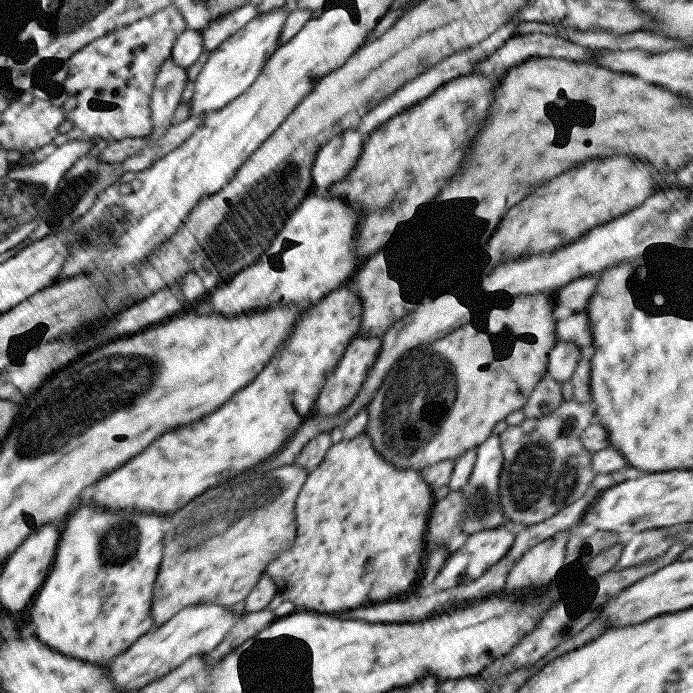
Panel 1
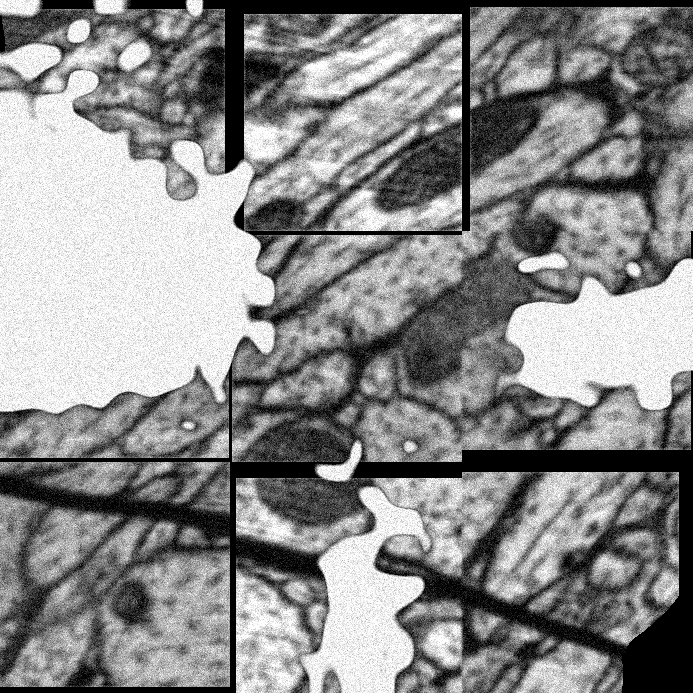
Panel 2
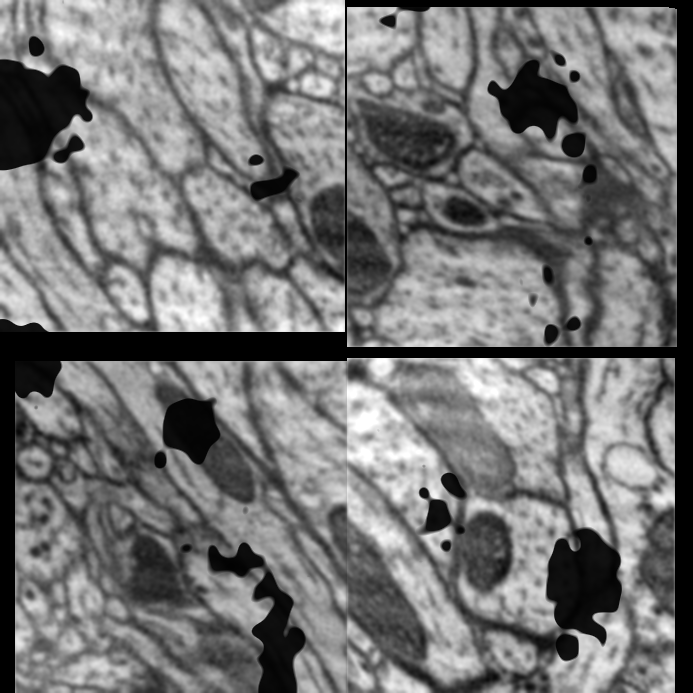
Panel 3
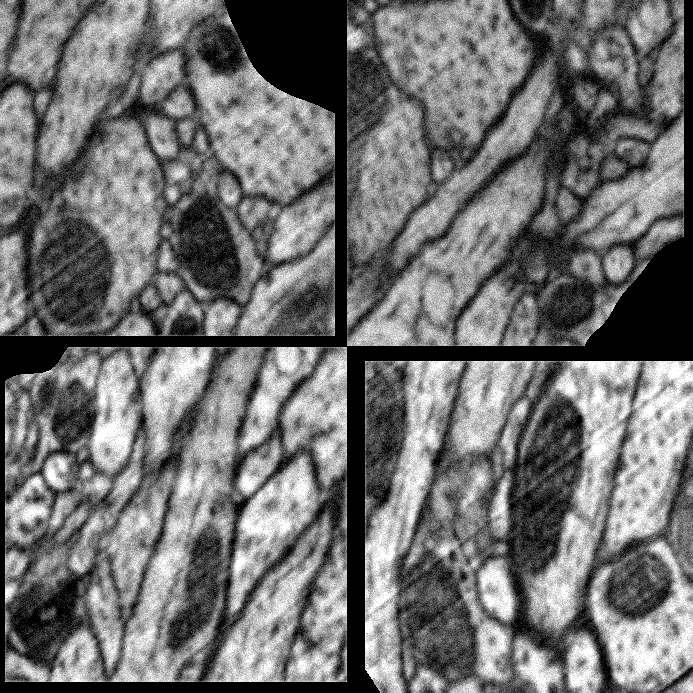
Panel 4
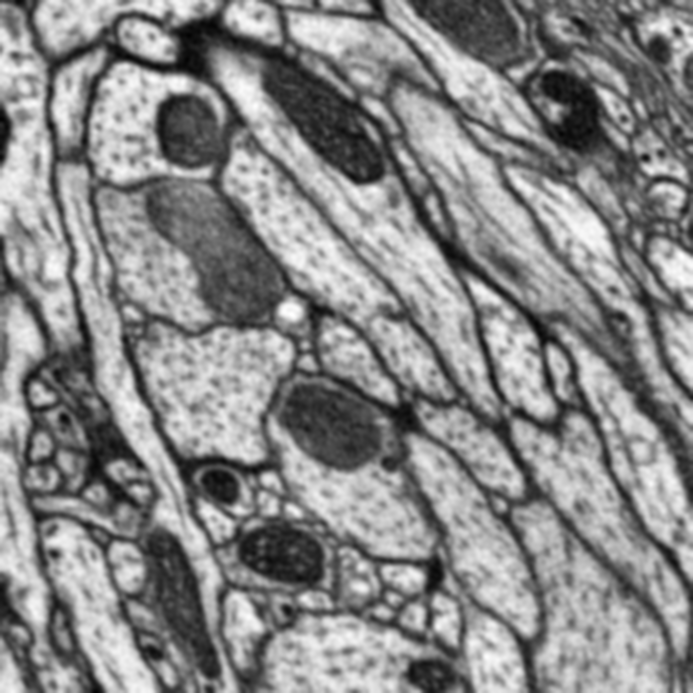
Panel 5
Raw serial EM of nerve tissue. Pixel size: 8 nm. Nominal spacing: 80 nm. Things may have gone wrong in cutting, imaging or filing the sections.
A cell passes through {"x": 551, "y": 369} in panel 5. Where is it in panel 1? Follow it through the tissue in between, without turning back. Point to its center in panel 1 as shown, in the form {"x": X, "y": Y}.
{"x": 337, "y": 159}

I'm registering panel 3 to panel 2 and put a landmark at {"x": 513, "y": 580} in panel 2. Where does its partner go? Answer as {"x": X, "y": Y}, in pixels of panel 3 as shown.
{"x": 622, "y": 267}

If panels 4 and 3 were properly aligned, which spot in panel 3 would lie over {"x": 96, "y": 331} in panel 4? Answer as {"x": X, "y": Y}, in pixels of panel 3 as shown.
{"x": 400, "y": 271}

